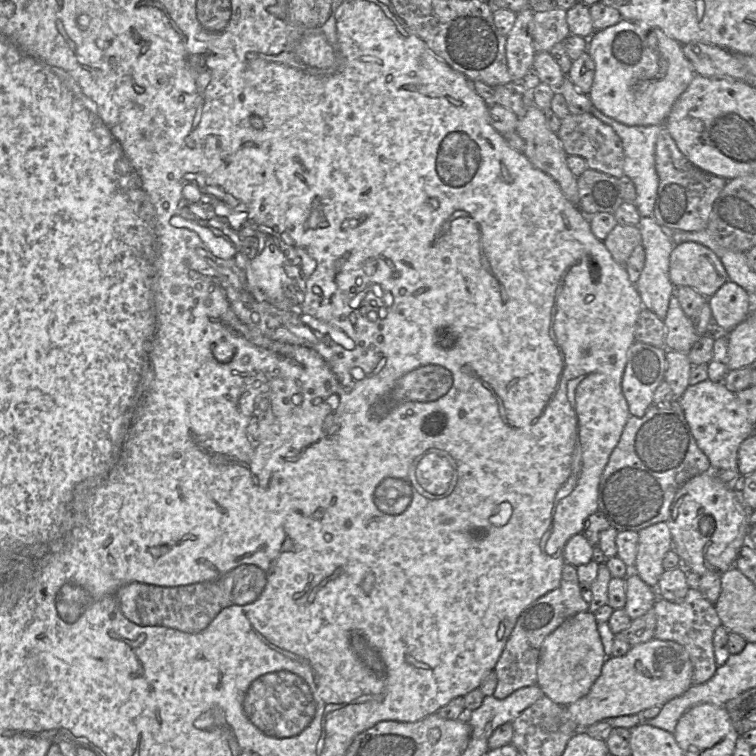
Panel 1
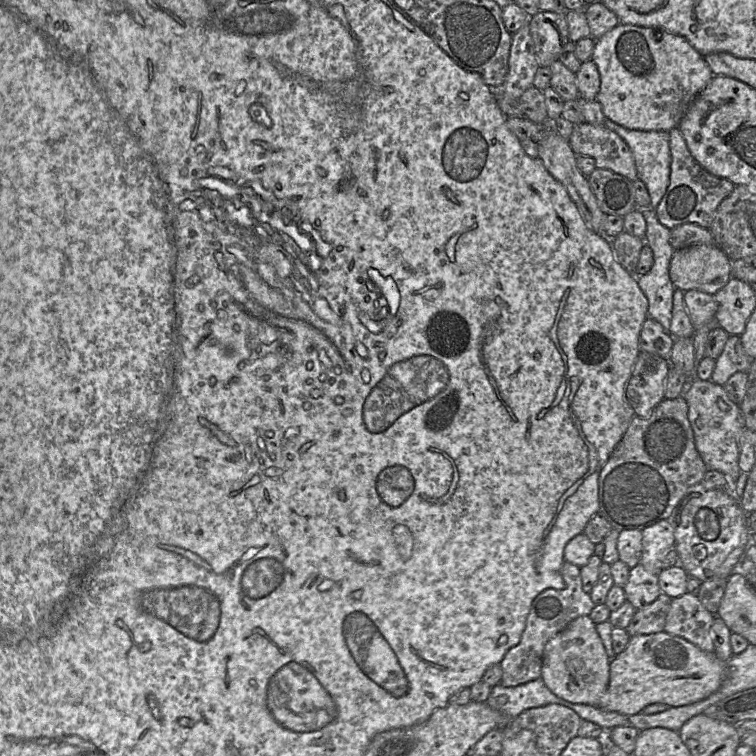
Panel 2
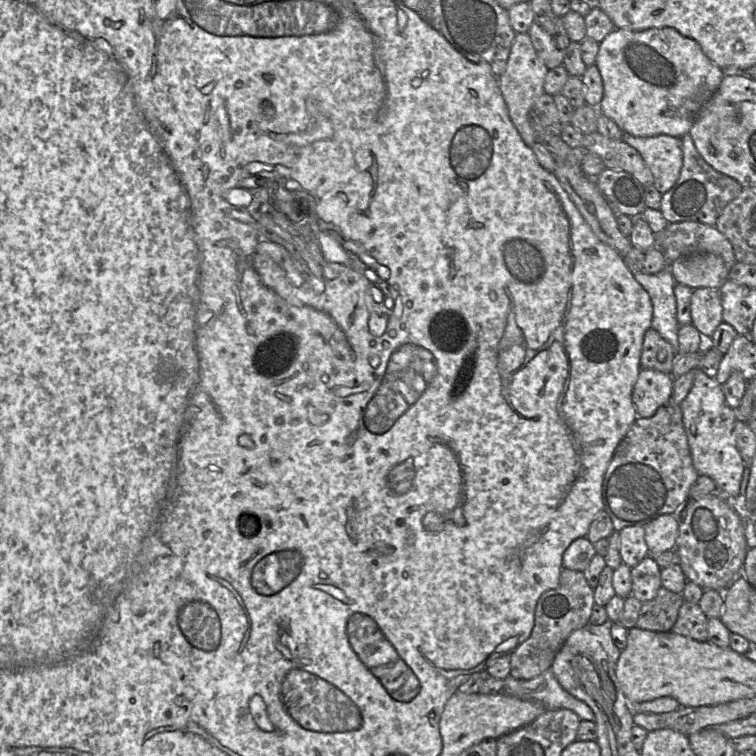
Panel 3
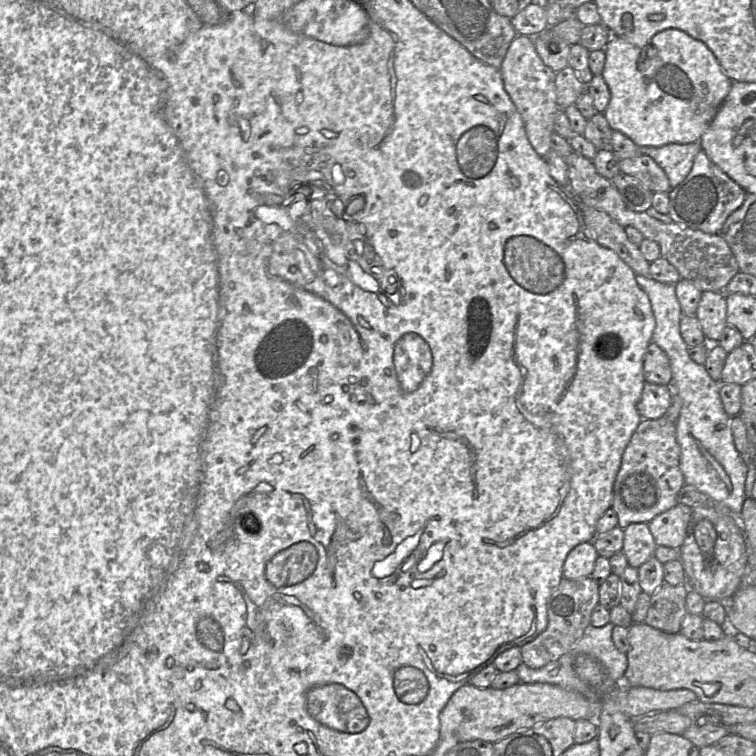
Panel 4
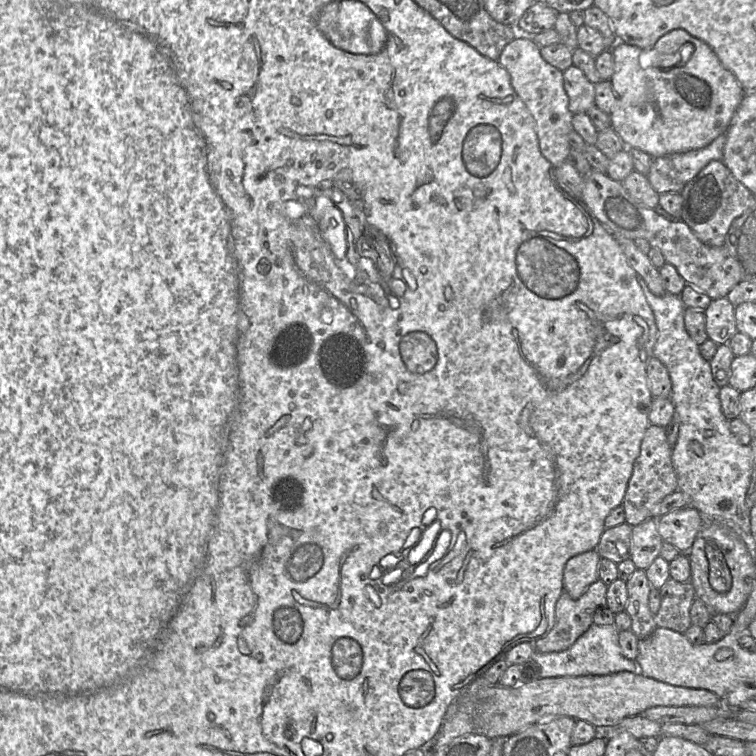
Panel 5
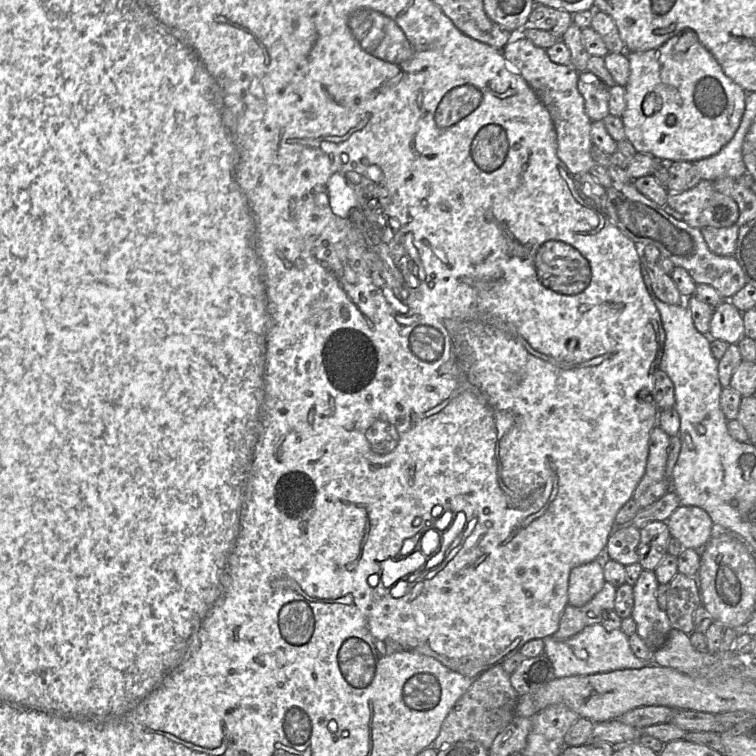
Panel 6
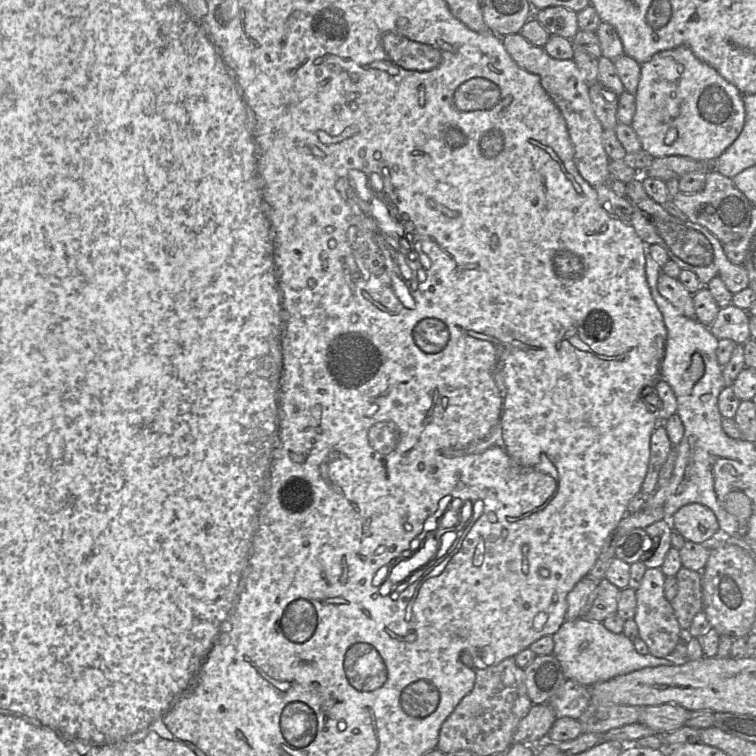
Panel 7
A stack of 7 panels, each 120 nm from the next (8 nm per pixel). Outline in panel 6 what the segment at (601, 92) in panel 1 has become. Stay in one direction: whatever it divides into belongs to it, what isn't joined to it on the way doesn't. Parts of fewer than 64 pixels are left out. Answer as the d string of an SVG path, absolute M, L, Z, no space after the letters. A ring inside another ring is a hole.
M682 30L658 48L625 53L629 60L630 75L624 86L626 108L621 119L626 139L638 153L667 163L695 162L715 155L733 138L745 110L747 92L724 73L694 31Z

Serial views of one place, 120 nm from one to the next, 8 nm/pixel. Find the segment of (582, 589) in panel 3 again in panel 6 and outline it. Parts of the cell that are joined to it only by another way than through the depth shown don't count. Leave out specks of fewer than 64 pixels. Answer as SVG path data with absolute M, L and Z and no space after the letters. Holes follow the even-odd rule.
M605 582L601 590L585 605L575 607L570 604L564 608L559 627L552 637L564 641L578 634L585 627L598 624L607 611L614 608L616 587Z

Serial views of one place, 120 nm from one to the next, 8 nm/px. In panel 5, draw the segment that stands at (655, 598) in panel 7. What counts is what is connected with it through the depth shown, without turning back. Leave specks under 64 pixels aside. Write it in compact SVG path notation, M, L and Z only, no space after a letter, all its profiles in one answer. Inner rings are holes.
M636 568L626 582L627 604L625 611L631 617L631 631L639 640L650 636L658 627L649 609L651 585L645 570Z

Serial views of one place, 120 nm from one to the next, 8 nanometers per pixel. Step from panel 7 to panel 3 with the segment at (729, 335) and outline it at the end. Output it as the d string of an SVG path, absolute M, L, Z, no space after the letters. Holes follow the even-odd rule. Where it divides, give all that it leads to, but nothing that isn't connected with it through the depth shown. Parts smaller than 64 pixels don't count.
M693 289L691 296L691 319L705 339L709 339L719 324L723 322L722 304L718 289Z

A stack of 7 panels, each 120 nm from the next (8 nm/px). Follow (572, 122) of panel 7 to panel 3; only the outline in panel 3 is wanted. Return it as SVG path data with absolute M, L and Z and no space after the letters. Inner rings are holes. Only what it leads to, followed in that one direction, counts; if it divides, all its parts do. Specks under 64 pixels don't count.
M516 33L504 73L499 77L501 94L508 108L509 117L525 144L536 143L536 132L530 124L530 111L544 92L544 81L549 69L537 56L528 33Z

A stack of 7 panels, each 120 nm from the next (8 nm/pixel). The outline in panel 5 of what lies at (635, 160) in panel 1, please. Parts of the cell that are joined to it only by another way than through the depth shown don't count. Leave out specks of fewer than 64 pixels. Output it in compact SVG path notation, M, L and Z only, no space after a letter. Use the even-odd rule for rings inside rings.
M723 134L704 148L669 156L680 180L686 184L712 160L722 161L725 142L726 135Z

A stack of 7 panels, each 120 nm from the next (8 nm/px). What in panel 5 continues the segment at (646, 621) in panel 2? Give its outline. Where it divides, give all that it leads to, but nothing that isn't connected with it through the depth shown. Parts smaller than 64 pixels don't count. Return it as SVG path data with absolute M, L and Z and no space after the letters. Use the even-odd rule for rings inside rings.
M669 578L660 588L661 604L654 615L658 627L684 633L691 625L690 607L696 598L690 581L678 582Z

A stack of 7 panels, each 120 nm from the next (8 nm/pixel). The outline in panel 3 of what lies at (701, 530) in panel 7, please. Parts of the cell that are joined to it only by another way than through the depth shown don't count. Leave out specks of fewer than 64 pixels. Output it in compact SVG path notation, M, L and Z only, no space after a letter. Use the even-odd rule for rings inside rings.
M677 513L661 515L644 526L644 528L649 554L676 549L679 530Z

